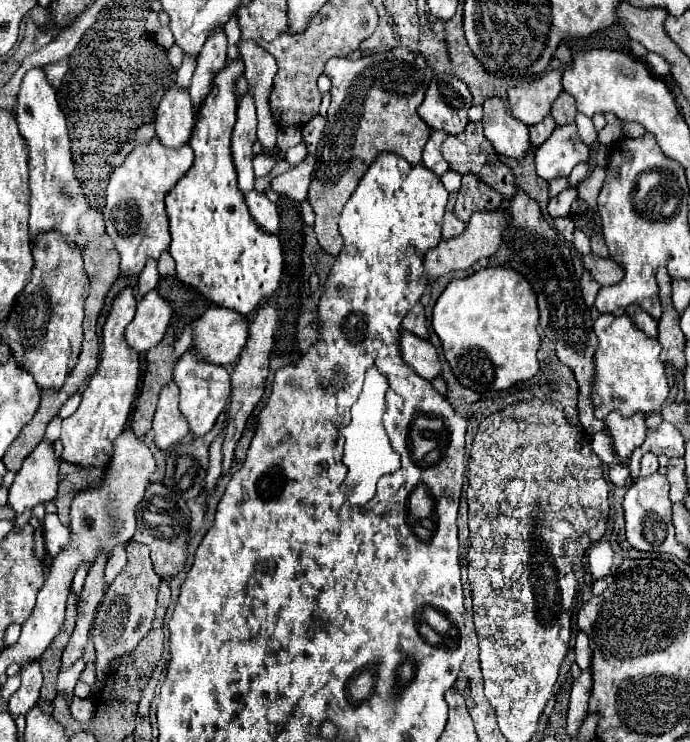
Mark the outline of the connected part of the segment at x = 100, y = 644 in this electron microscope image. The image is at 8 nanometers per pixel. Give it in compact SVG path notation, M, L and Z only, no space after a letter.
M130 540L126 546L126 554L128 554L128 564L116 576L116 580L110 586L106 586L104 598L98 606L98 612L94 616L94 626L90 632L90 638L96 648L98 676L104 676L108 672L108 664L112 658L128 654L136 648L136 644L148 634L156 612L156 594L158 594L160 578L152 570L148 546Z

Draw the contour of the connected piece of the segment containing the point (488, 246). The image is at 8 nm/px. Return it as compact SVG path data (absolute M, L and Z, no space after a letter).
M496 210L496 212L488 212L488 214L474 214L466 226L466 230L450 240L442 240L436 248L428 250L424 254L424 274L428 278L428 284L432 284L436 278L448 274L448 272L456 272L456 270L468 270L470 266L474 266L480 258L488 258L492 256L500 242L502 242L502 228L506 226L506 216L504 210Z

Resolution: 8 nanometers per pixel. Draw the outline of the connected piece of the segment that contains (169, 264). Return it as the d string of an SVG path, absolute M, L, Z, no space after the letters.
M164 252L160 258L158 258L158 270L162 276L174 276L176 270L174 270L174 260L170 256L170 252Z

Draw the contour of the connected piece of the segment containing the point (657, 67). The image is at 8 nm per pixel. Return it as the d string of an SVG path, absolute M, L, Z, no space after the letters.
M648 54L648 56L646 56L646 62L650 64L650 68L652 68L654 74L658 74L658 76L668 76L668 74L670 74L668 62L666 62L664 58L660 58L658 54Z

